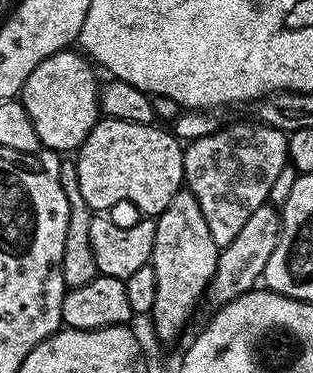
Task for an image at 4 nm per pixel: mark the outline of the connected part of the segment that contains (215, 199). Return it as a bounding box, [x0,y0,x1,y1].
[183,119,289,245]

